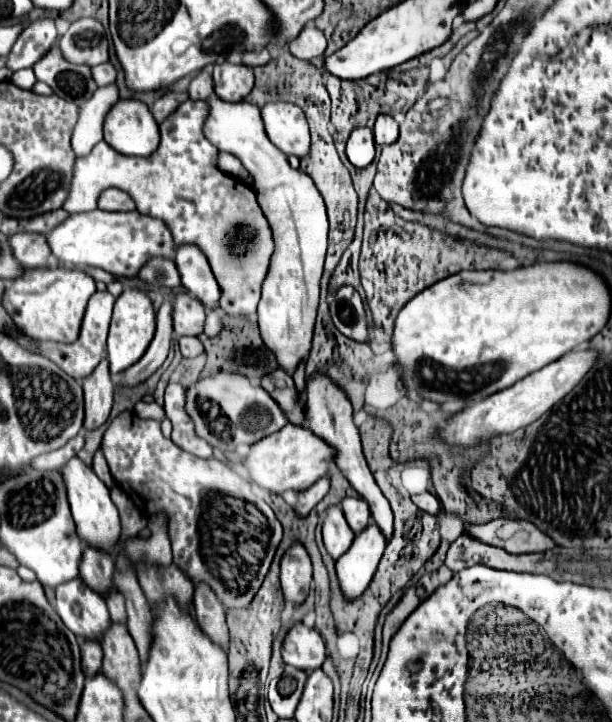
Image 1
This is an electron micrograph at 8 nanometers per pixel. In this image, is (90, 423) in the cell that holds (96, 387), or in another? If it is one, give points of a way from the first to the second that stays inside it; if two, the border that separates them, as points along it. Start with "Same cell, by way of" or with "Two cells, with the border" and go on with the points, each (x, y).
Same cell, by way of (95, 405)

